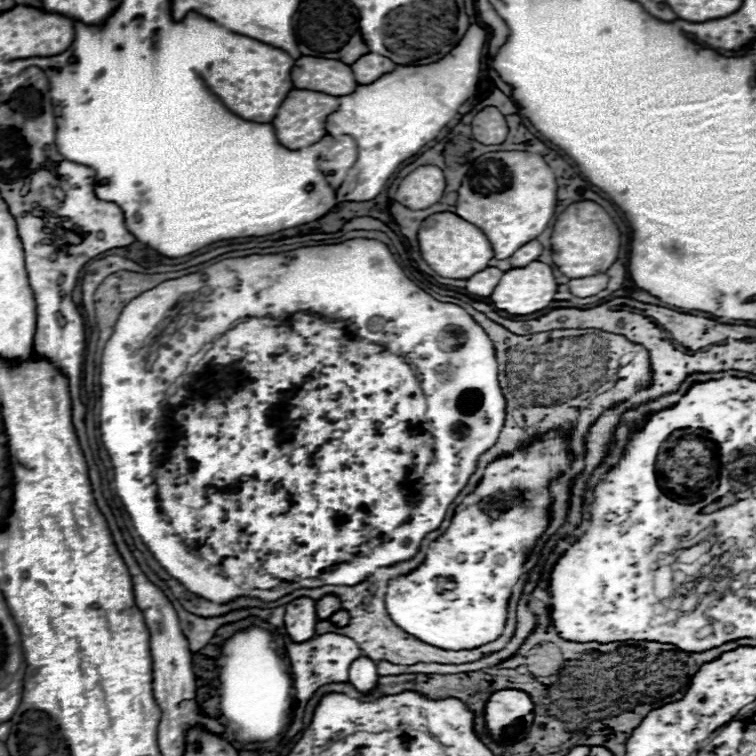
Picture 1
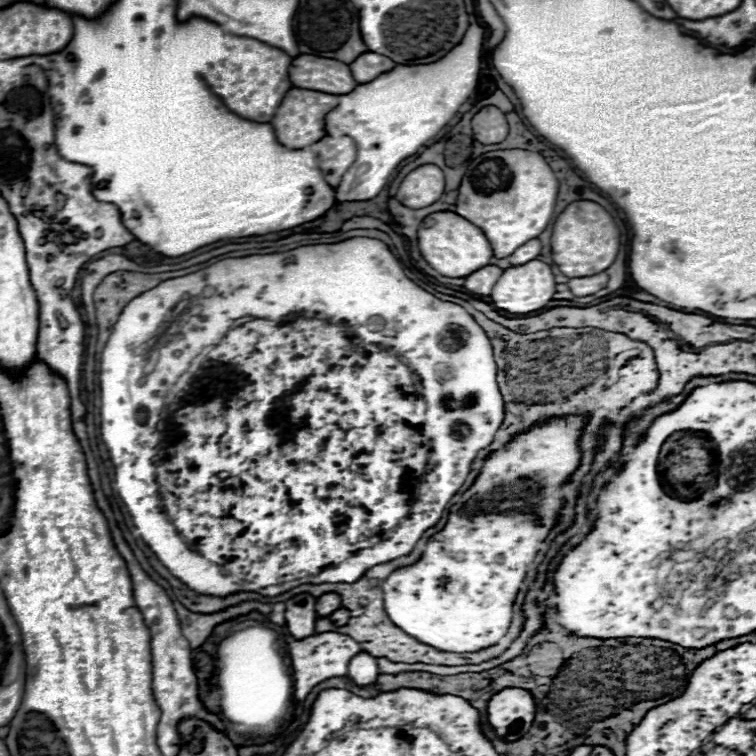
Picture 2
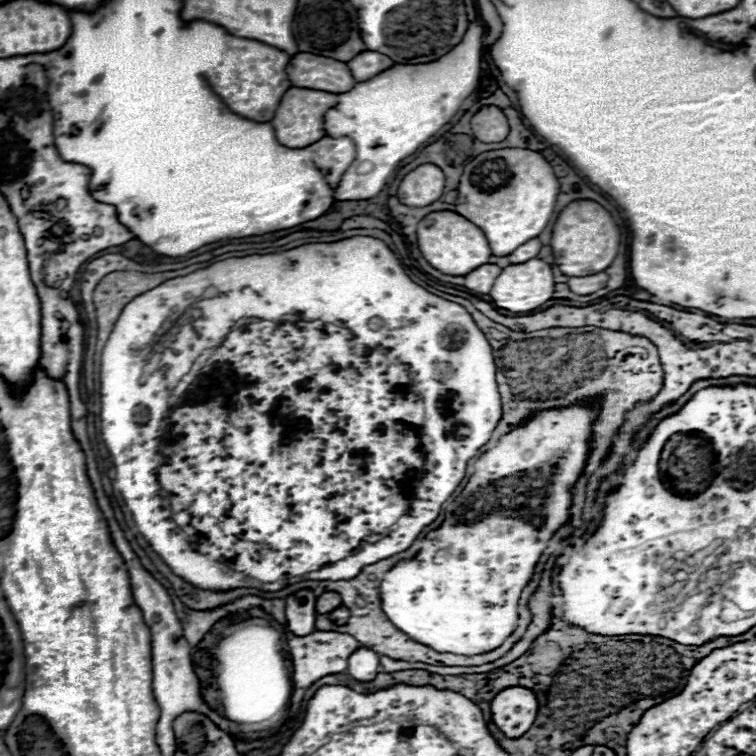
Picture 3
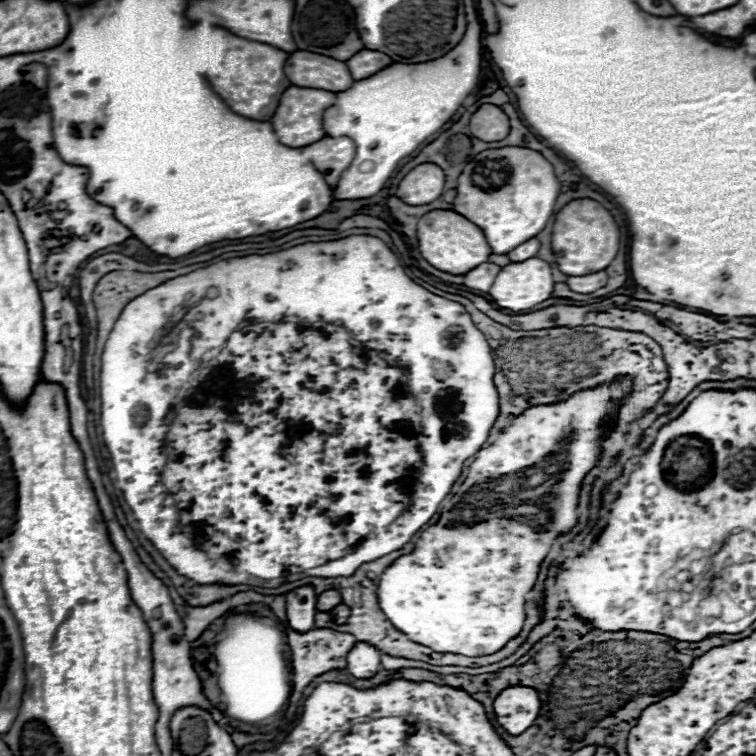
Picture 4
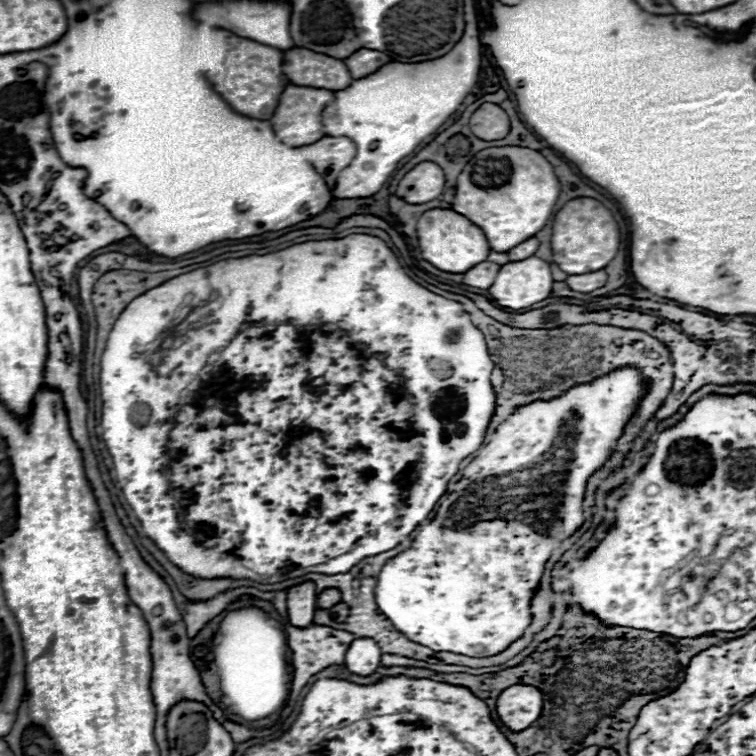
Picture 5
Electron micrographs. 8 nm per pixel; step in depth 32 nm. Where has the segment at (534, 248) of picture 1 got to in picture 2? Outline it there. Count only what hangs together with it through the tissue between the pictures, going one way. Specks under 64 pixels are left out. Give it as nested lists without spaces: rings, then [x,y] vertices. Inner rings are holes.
[[[536,238],[536,240],[530,240],[528,244],[522,244],[512,256],[508,256],[508,260],[510,260],[512,266],[520,266],[520,264],[526,264],[528,260],[538,258],[540,250],[542,250],[542,244],[540,244],[540,240]]]

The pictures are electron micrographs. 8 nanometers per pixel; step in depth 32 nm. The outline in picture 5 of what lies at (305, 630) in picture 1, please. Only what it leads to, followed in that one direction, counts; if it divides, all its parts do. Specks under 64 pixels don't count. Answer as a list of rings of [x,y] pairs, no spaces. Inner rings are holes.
[[[306,580],[288,590],[288,618],[294,626],[310,626],[316,610],[316,586]]]

